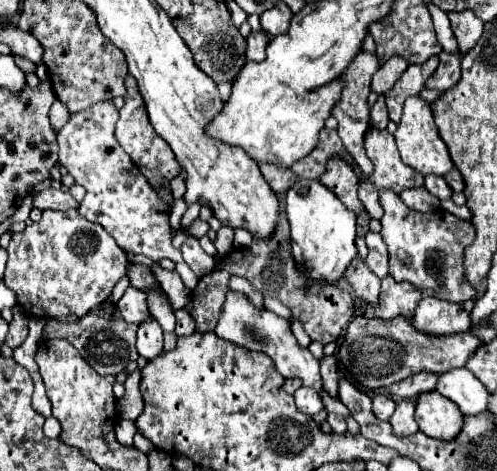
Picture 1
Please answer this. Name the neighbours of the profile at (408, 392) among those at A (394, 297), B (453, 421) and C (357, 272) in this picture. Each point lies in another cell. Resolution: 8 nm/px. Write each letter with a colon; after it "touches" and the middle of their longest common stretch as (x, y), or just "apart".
A: apart
B: touches (424, 392)
C: apart

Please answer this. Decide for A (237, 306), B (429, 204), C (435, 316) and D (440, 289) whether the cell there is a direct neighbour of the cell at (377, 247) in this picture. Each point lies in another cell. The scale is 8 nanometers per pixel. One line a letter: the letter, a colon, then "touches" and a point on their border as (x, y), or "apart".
A: apart
B: apart
C: apart
D: touches (387, 250)

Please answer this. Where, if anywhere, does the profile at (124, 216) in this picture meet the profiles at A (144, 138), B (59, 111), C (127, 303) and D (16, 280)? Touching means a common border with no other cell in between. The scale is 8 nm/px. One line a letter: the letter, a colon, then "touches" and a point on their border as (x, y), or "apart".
A: touches (135, 164)
B: touches (66, 123)
C: apart
D: touches (103, 229)

